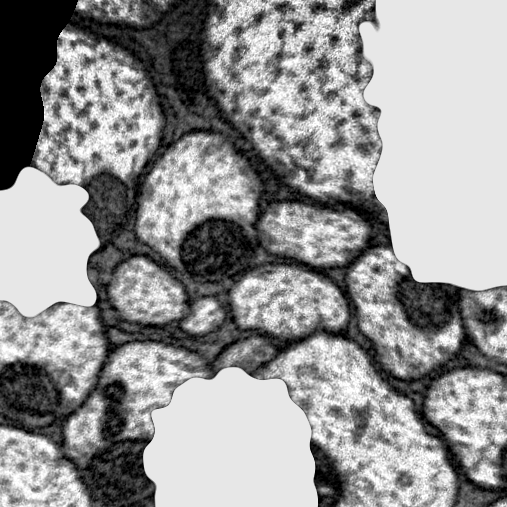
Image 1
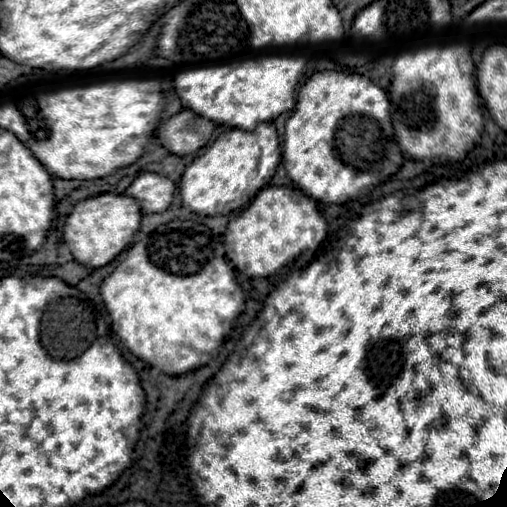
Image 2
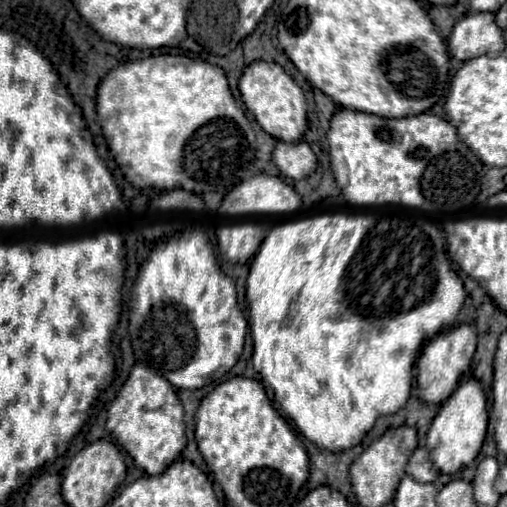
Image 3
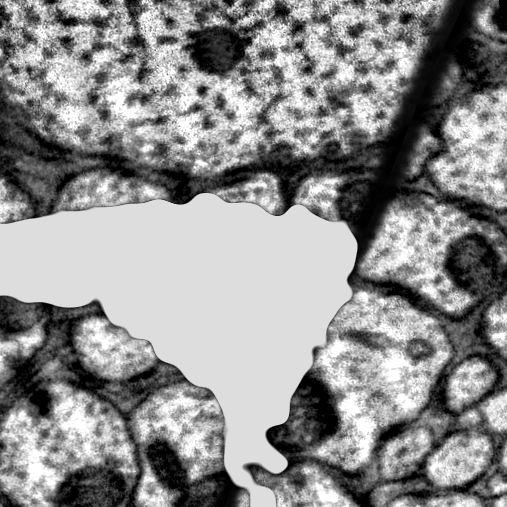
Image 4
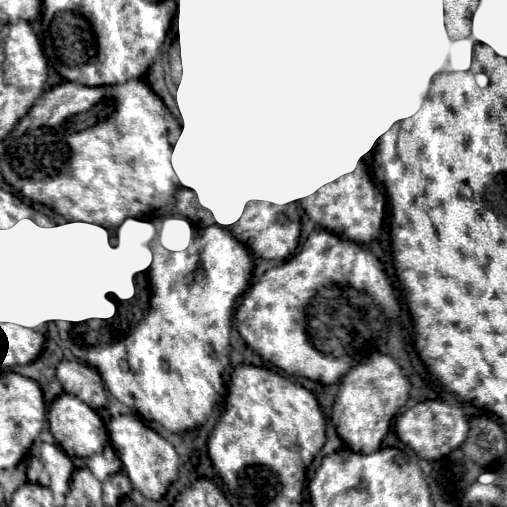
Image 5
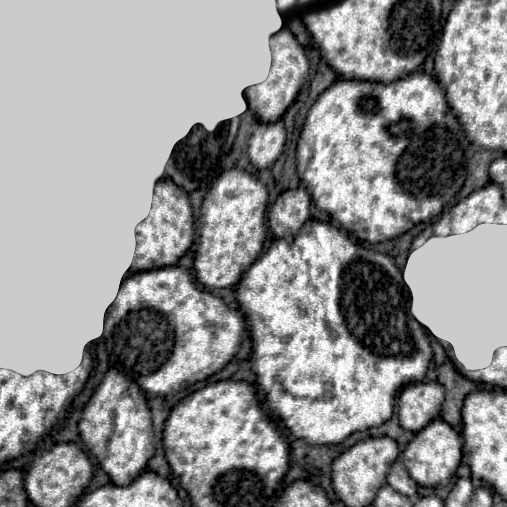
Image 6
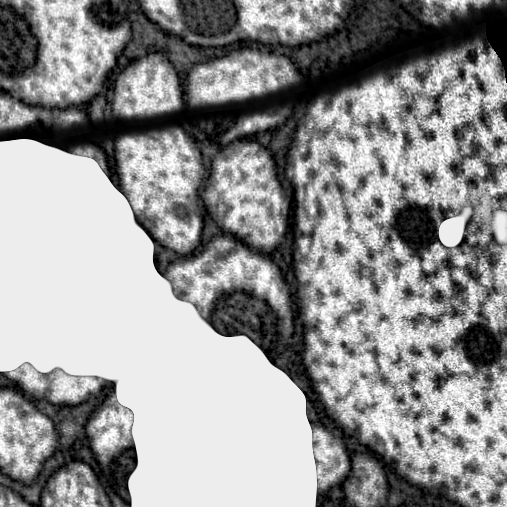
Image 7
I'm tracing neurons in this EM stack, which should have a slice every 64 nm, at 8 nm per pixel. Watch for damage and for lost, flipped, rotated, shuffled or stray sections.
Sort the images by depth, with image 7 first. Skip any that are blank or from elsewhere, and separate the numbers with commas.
7, 5, 6, 3, 1, 2, 4

